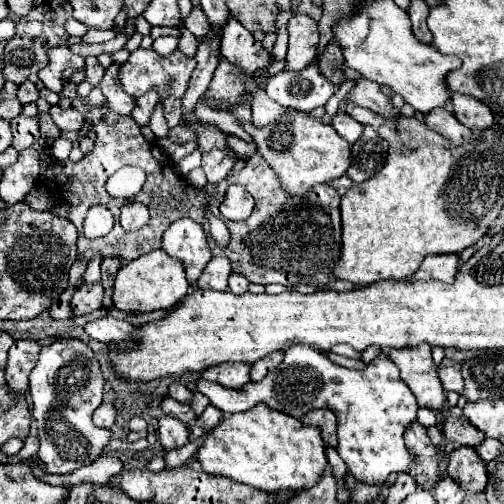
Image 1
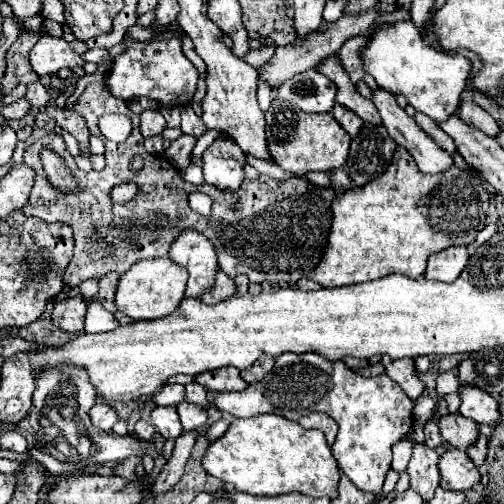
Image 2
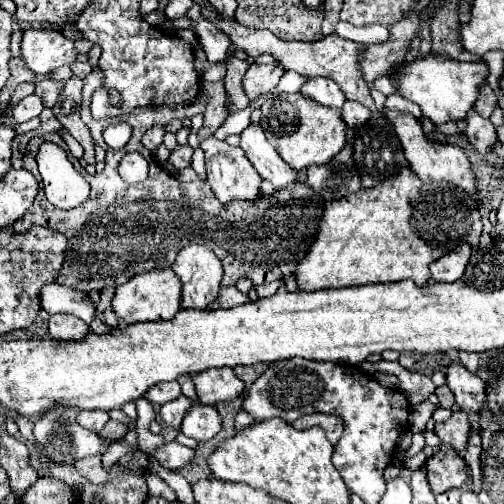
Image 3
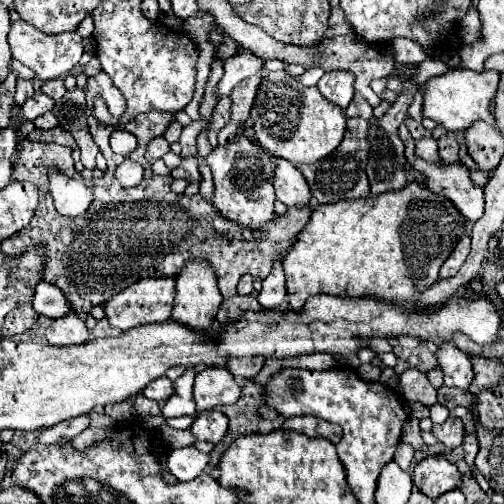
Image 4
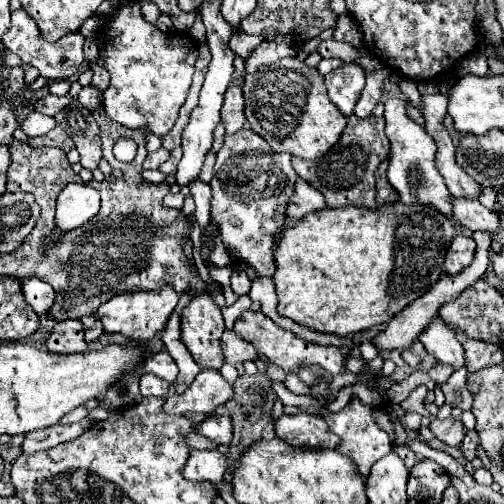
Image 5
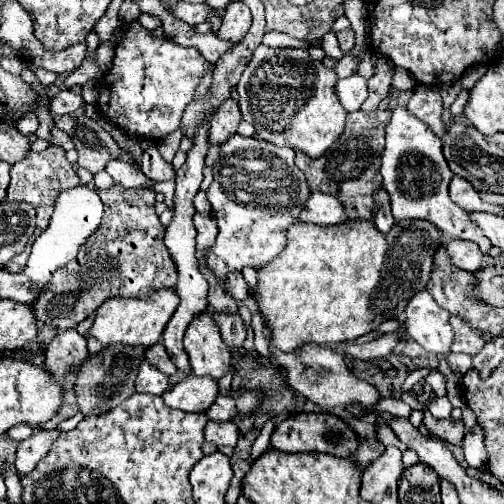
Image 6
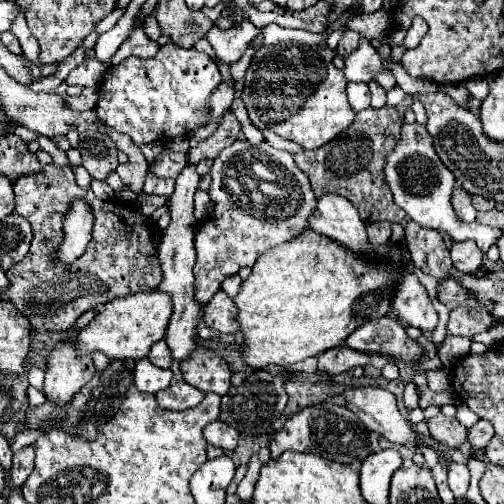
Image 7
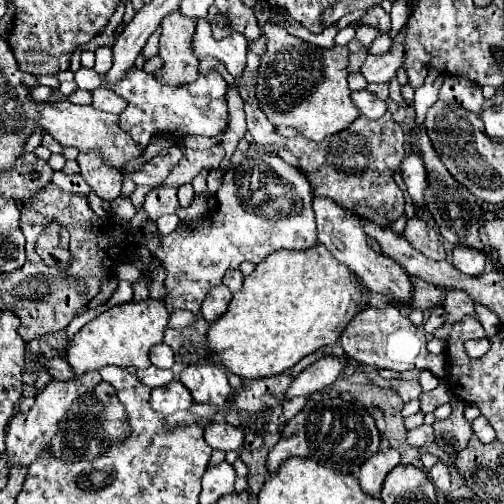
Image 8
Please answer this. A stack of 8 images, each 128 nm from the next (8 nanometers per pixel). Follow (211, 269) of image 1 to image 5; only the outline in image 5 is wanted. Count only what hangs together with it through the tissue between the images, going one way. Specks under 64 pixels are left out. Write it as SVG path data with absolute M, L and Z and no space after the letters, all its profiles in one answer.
M244 312L238 320L236 320L236 326L234 330L244 336L250 344L254 344L254 348L258 350L258 354L264 354L270 362L278 364L284 372L288 374L298 374L300 368L310 368L310 366L322 366L324 370L328 370L332 376L338 376L338 374L344 374L346 368L344 368L344 356L340 352L340 348L336 346L320 346L320 344L314 344L314 342L308 342L304 338L298 338L294 332L290 330L284 330L280 328L278 324L274 324L268 316L264 316L262 312Z

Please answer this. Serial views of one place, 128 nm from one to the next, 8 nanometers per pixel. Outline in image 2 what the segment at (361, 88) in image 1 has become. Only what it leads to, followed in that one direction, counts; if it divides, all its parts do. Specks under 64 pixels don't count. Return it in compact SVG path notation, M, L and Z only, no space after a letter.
M374 90L372 102L376 104L376 108L378 108L378 112L380 112L380 118L382 118L382 124L386 126L390 138L392 138L398 146L402 146L402 148L406 148L406 150L410 152L410 156L412 156L414 162L418 164L420 172L424 172L424 174L438 174L438 172L448 170L448 168L454 164L452 154L448 154L444 148L440 148L440 146L416 124L416 120L414 120L412 116L408 116L404 108L398 106L396 98L394 98L390 92Z

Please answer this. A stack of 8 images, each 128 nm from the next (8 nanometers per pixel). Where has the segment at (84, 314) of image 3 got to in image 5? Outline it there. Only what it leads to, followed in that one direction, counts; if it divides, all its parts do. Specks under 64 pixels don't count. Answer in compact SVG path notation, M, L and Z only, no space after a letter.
M30 276L30 278L18 278L20 282L20 288L22 288L22 294L24 294L24 300L34 308L36 314L46 314L48 308L54 304L54 290L48 282L36 278L36 276Z

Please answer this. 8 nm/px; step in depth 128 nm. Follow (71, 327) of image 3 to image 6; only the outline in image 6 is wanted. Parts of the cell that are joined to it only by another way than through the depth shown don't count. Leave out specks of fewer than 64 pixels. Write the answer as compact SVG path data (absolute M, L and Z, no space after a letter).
M74 328L58 332L58 336L48 344L44 356L44 366L56 382L64 382L72 372L80 370L82 364L90 358L86 338L80 336Z

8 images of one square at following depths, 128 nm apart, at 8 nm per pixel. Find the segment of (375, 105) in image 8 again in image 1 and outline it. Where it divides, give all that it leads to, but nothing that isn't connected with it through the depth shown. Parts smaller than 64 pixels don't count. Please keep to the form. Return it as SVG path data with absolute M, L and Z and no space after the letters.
M310 64L298 72L280 72L268 78L266 94L282 104L300 112L310 112L314 108L326 106L330 96L338 90L336 84L326 80L320 70Z

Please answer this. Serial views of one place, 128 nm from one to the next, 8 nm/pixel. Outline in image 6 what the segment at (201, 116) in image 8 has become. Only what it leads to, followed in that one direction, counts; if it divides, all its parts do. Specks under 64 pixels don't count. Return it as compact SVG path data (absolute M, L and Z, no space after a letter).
M130 22L126 38L116 46L112 68L100 84L98 108L124 132L158 142L180 128L180 116L194 100L194 90L206 72L214 72L214 66L196 48L172 44L168 38L154 38L138 22Z

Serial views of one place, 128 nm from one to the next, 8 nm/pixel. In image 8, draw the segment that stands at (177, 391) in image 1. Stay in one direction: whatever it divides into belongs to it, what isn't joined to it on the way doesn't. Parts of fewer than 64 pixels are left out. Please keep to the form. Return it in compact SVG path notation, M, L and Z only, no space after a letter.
M150 366L146 370L136 370L136 376L142 384L146 384L148 388L158 388L158 386L166 386L172 382L172 370L160 370L156 366Z

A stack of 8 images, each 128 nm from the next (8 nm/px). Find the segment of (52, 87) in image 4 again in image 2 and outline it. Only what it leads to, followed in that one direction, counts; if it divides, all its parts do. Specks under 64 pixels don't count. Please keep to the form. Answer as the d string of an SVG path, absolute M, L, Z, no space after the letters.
M34 82L34 84L28 86L26 98L30 100L32 106L46 106L50 102L50 94L48 94L46 86L42 86L40 82Z

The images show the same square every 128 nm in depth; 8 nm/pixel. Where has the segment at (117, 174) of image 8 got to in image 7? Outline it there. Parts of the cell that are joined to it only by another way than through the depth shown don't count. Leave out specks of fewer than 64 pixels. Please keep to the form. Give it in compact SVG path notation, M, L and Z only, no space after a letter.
M84 132L84 136L80 136L80 154L82 166L94 180L106 180L119 165L114 142L100 132Z

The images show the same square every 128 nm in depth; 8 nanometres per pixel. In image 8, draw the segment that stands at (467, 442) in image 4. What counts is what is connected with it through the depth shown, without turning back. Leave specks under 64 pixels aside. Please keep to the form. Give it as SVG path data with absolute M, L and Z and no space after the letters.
M478 416L474 422L474 434L482 440L482 442L492 442L496 436L494 436L494 428L488 424L488 420L484 420L484 416Z

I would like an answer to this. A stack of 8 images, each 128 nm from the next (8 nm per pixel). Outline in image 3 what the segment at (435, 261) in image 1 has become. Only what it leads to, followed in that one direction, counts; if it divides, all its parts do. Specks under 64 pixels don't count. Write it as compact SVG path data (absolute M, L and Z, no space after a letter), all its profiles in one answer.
M460 244L452 252L448 252L444 258L432 262L430 264L432 280L434 282L454 282L454 280L458 280L466 270L470 252L472 252L470 244Z

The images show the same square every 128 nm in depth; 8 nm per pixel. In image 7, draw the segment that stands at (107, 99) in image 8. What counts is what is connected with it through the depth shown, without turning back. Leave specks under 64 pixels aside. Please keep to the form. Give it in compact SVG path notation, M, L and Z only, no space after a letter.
M84 88L80 96L68 96L68 106L76 110L94 110L98 104L98 92L94 88Z

